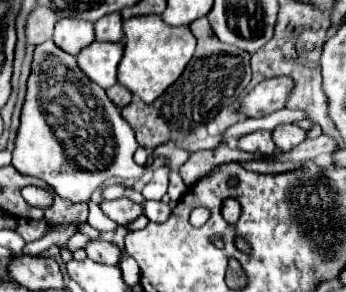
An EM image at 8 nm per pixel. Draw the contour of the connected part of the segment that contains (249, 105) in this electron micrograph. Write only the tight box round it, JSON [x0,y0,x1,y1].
[242,77,294,117]

